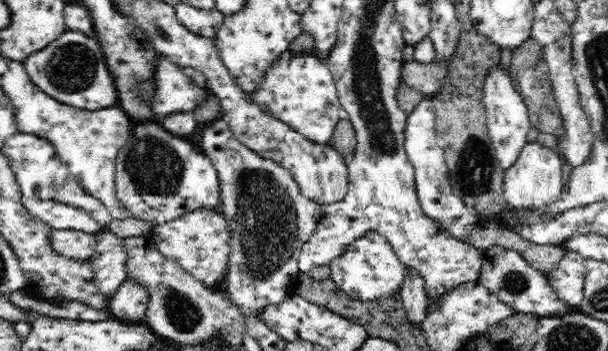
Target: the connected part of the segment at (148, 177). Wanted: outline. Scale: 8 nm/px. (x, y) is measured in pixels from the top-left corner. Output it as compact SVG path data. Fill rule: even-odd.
M134 123L132 139L116 155L115 185L118 199L131 217L155 225L186 216L190 212L208 209L221 212L219 172L212 160L195 151L185 138L165 131L159 123Z

